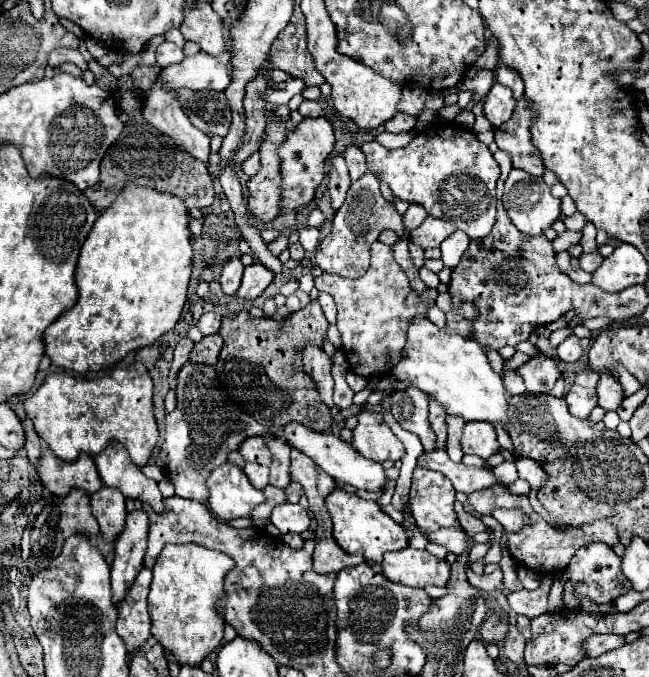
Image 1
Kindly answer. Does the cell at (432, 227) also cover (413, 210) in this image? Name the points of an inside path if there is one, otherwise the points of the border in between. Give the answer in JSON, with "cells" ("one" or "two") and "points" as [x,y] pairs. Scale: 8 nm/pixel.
{"cells":"two","points":[[410,233],[412,233],[412,231],[415,228],[421,226],[421,224],[425,221],[425,218],[427,218],[428,215]]}

